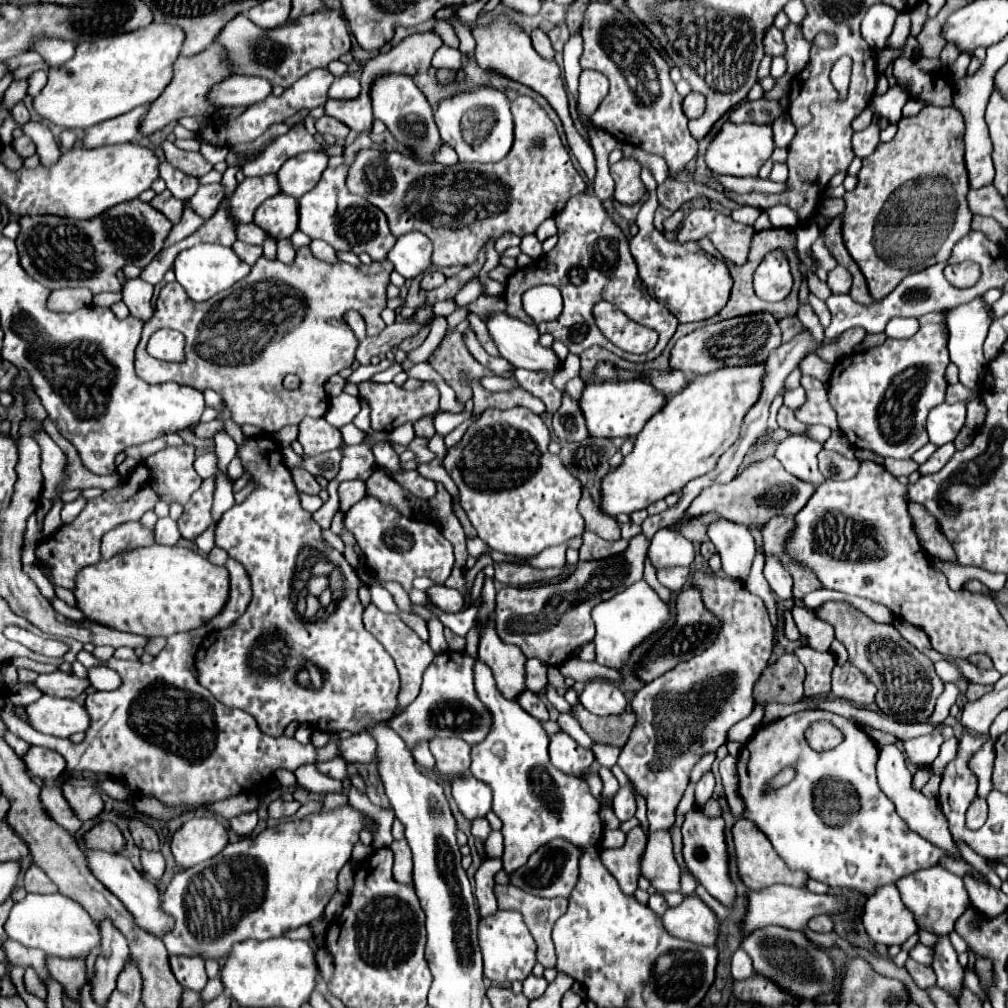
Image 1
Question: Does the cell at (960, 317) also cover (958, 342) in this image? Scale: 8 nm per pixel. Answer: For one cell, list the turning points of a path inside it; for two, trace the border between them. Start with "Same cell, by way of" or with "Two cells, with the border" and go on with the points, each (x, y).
Same cell, by way of (958, 330)

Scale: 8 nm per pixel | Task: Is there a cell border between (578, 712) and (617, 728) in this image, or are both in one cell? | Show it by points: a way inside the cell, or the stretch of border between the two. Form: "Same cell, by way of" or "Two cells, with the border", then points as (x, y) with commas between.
Same cell, by way of (598, 732)

